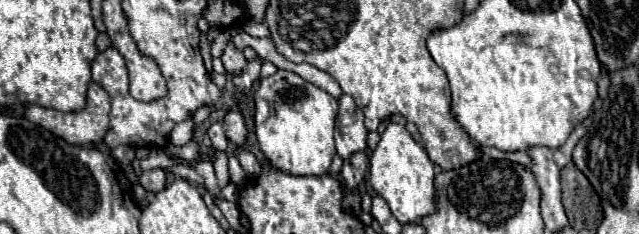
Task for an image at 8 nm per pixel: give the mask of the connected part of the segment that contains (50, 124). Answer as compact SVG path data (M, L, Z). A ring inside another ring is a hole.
M92 83L88 87L88 101L86 101L86 107L82 111L64 113L56 111L56 109L44 109L44 107L38 107L38 105L32 105L32 107L26 109L28 121L52 131L54 135L62 137L70 145L90 145L90 143L98 145L104 139L108 125L110 125L108 113L110 113L110 97L98 83Z

